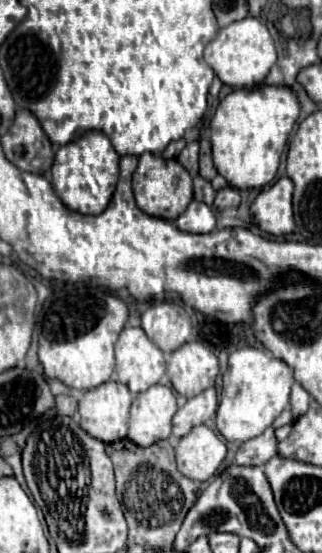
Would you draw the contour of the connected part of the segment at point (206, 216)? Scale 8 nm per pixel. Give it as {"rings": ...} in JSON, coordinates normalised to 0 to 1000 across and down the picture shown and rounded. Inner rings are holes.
{"rings":[[[593,363],[581,382],[537,400],[575,421],[655,421],[668,418],[668,382],[624,363]]]}

